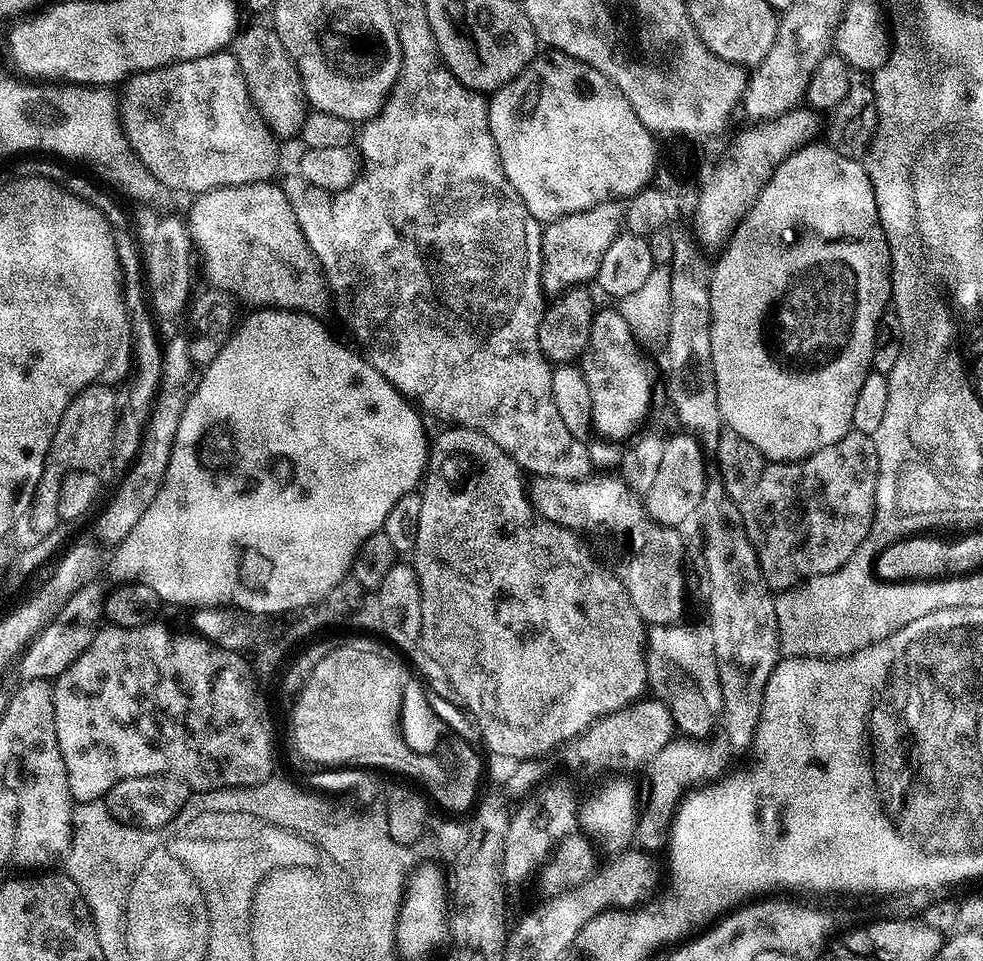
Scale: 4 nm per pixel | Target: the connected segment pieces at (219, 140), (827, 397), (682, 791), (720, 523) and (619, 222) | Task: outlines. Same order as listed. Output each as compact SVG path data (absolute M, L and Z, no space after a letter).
M231 51L215 52L206 58L194 58L186 62L168 64L165 68L155 68L149 72L140 72L137 76L128 77L123 88L124 96L122 92L118 100L120 106L120 124L124 128L124 133L134 150L134 154L138 154L138 158L142 158L142 166L146 166L146 170L150 170L150 174L154 174L154 178L158 178L161 189L168 190L168 188L173 188L176 192L199 194L209 192L215 188L238 188L243 184L268 182L275 177L272 175L275 174L276 167L280 164L281 141L272 131L269 124L261 116L256 115L256 109L253 108L252 99L246 90L246 82L242 78L242 70Z
M827 142L804 145L786 157L778 170L774 170L770 182L766 182L762 194L758 194L754 206L750 206L746 218L742 218L720 254L720 257L715 257L710 278L710 350L714 362L714 378L718 386L721 421L726 425L727 431L746 438L746 442L757 448L768 462L804 460L810 454L818 454L818 450L823 450L826 446L834 446L838 438L853 431L854 405L862 390L862 382L866 382L868 373L872 371L876 327L884 313L889 311L890 301L894 296L890 246L878 218L874 190L863 163L838 154L838 150L831 148Z
M674 738L655 755L652 761L649 761L646 770L649 784L648 796L645 806L644 804L642 806L638 826L638 836L639 839L642 838L643 849L658 848L663 844L666 836L668 838L668 831L671 829L677 810L693 784L700 781L708 784L721 777L723 770L715 752L700 746L702 745L695 739Z
M719 479L708 481L700 503L699 520L704 531L704 568L708 571L706 624L714 632L721 678L722 728L724 724L724 736L734 747L744 748L757 739L768 680L774 675L782 656L776 602L746 534L740 505L728 497Z
M622 200L602 202L590 210L563 216L560 220L543 225L542 282L545 293L559 294L566 288L595 281L598 266L602 266L602 257L606 255L610 242L614 242L614 238L625 231L624 205L625 201Z

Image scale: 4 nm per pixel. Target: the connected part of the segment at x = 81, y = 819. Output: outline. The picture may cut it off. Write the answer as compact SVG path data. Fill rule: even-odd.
M103 799L85 800L72 810L72 845L68 847L66 874L82 890L84 900L95 922L98 936L104 936L112 944L112 924L116 924L116 912L120 912L120 900L124 900L124 884L132 876L132 863L138 855L137 829L118 822L104 805Z

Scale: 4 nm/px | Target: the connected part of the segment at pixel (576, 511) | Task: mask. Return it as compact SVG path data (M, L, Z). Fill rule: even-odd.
M589 474L582 480L535 477L530 486L530 499L540 515L564 528L571 528L577 534L583 533L583 528L597 528L612 536L625 536L632 557L629 558L628 565L622 568L622 579L630 600L634 602L634 608L644 619L645 625L679 625L684 620L684 540L680 537L681 529L659 524L648 517L641 493L636 492L623 475L596 475Z

